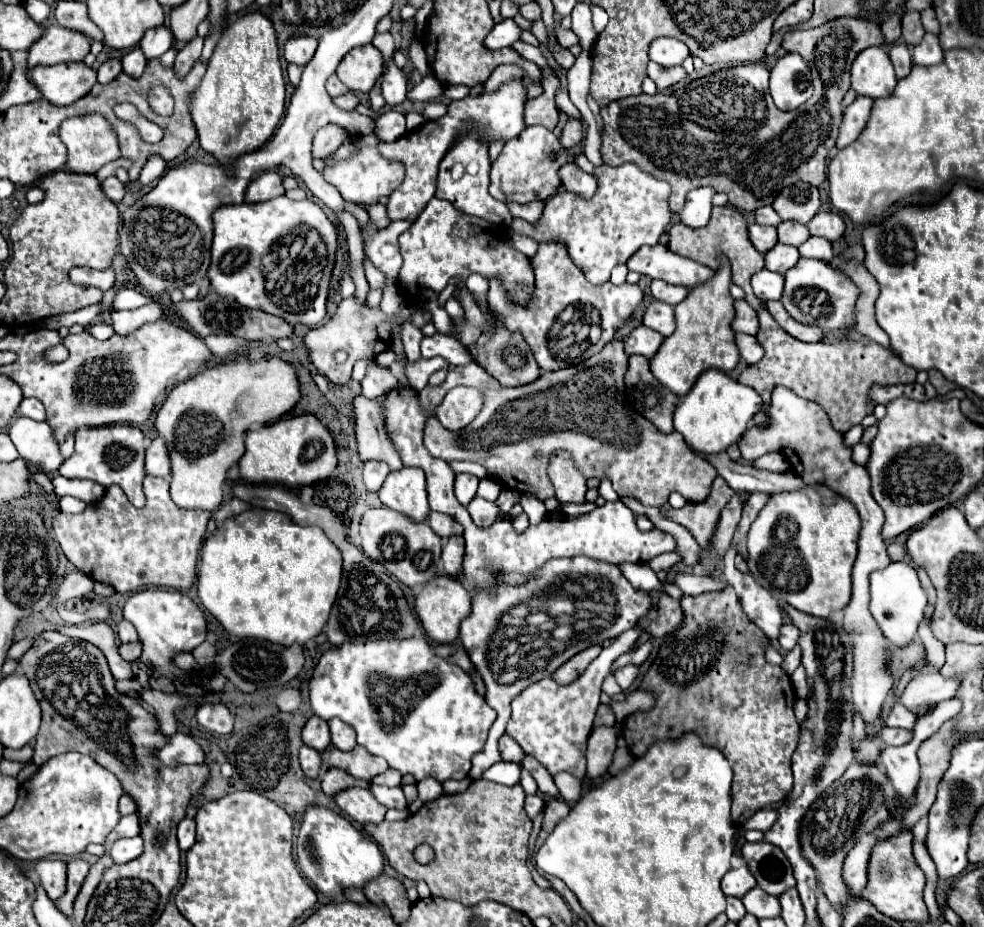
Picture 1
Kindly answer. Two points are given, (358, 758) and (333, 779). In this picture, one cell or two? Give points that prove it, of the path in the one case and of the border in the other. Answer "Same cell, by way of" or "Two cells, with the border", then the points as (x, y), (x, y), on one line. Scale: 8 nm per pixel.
Two cells, with the border (321, 773), (326, 772), (326, 770), (339, 768), (340, 770), (347, 772), (348, 774), (350, 774), (350, 776), (353, 776), (354, 778), (369, 781)

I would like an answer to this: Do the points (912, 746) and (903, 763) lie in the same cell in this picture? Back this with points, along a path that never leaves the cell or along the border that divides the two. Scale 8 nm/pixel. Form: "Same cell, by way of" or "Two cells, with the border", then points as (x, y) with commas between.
Same cell, by way of (908, 764)

